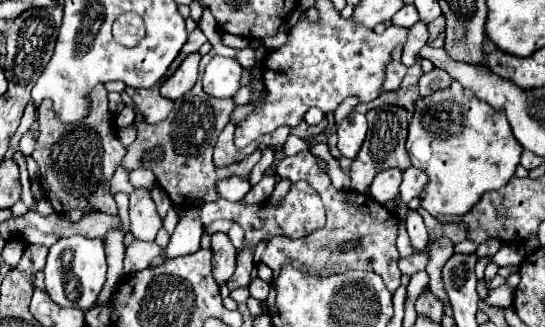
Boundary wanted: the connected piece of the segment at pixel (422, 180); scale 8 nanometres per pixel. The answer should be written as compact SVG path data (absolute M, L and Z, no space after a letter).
M413 166L407 168L407 170L403 172L403 182L401 182L401 186L399 186L401 200L407 204L409 200L417 198L417 196L421 194L421 190L425 188L425 184L427 184L425 172L419 172L419 170L413 168Z

